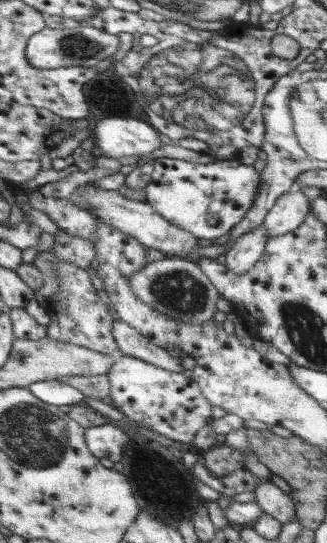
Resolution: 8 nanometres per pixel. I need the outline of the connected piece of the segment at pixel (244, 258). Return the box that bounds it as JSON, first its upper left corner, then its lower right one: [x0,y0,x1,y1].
[226,224,270,274]

